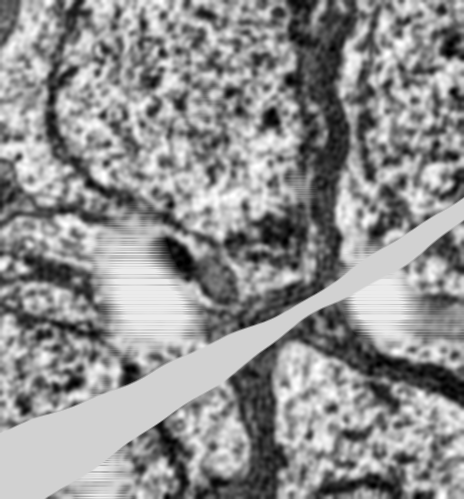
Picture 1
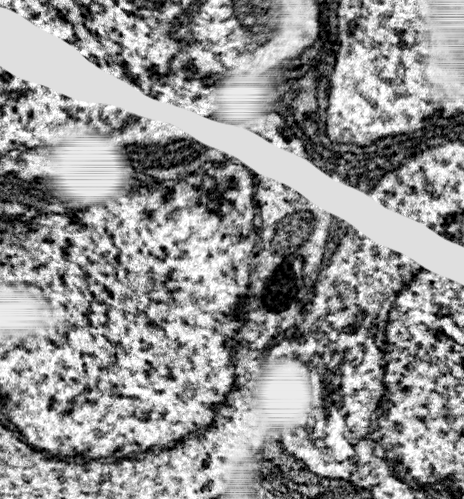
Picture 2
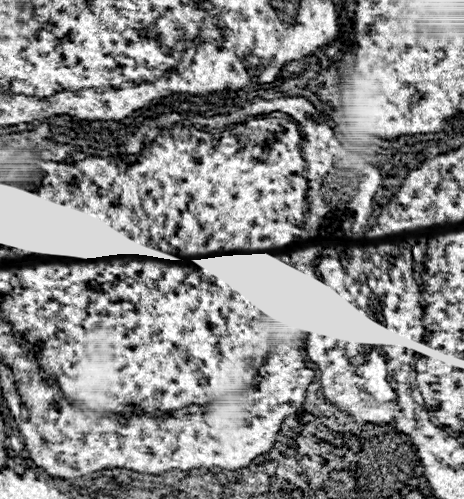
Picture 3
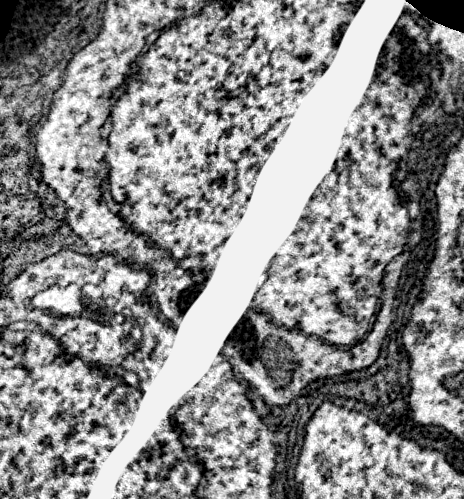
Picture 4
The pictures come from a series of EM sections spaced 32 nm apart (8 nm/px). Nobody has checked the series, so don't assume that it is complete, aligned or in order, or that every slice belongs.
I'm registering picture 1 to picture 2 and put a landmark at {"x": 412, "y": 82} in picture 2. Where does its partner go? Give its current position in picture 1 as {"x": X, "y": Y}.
{"x": 317, "y": 441}

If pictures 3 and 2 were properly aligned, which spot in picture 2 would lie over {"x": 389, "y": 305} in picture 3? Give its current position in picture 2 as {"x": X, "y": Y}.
{"x": 344, "y": 373}

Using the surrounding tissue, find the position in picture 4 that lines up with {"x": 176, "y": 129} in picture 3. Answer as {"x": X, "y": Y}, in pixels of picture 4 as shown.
{"x": 402, "y": 234}

